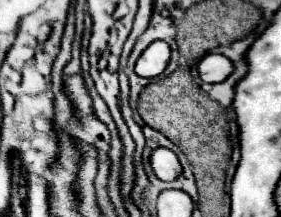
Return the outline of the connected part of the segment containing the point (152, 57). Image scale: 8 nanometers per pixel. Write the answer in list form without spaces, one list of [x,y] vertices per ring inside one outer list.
[[[154,41],[138,59],[136,63],[136,73],[140,77],[158,77],[164,73],[164,69],[170,63],[172,49],[166,41]]]

